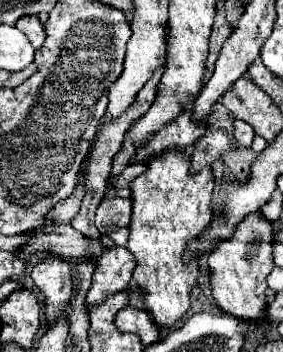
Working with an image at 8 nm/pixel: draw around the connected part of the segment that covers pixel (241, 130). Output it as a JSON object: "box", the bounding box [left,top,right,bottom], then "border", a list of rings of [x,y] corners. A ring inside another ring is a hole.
{"box":[234,119,254,147],"border":[[[236,119],[234,121],[234,139],[240,147],[250,147],[250,143],[254,139],[254,129],[246,121]]]}

